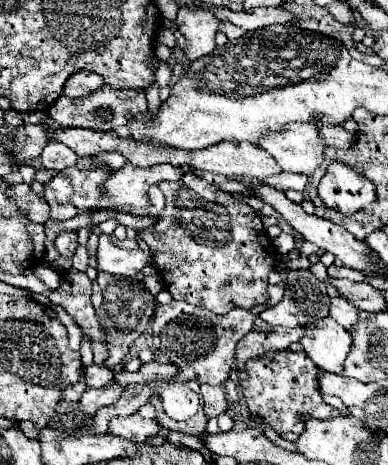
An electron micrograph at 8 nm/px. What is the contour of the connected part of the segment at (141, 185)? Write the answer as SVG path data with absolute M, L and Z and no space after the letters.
M126 164L124 168L110 174L110 178L102 184L102 198L92 212L100 210L116 210L118 206L136 206L146 208L146 190L152 184L162 180L178 180L184 172L170 164L158 164L150 168L136 168Z

